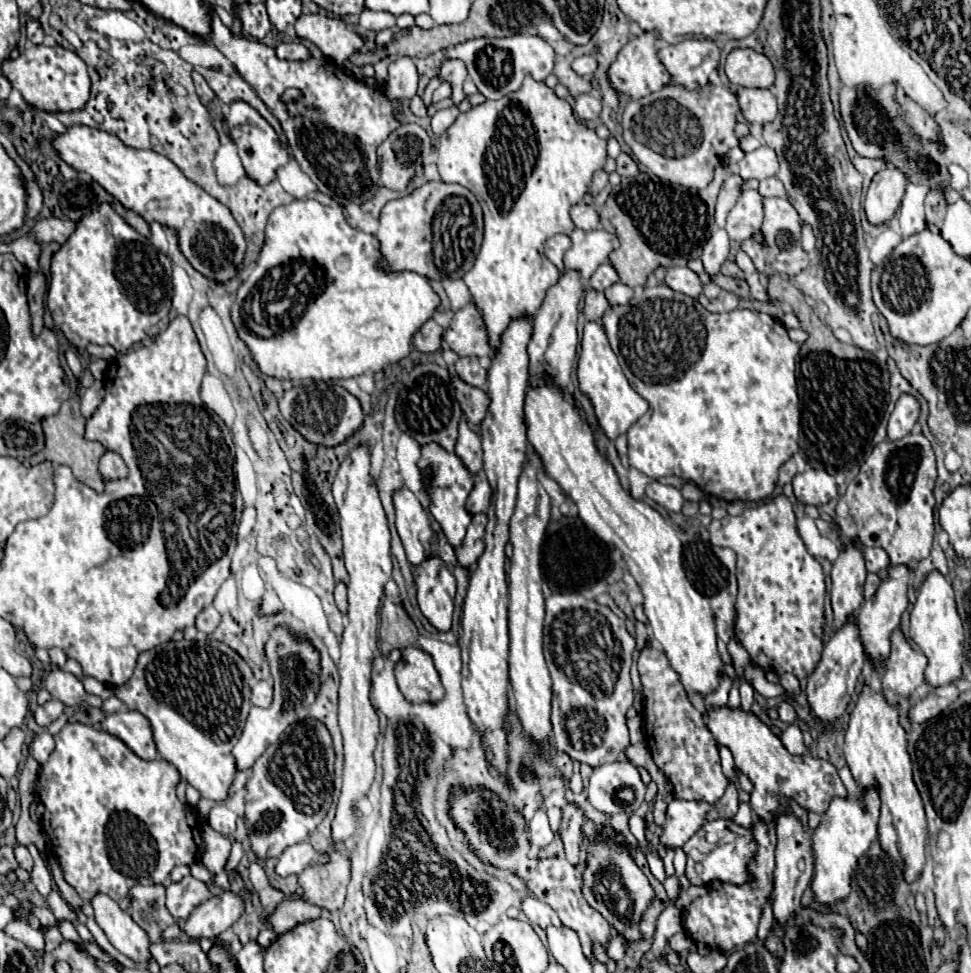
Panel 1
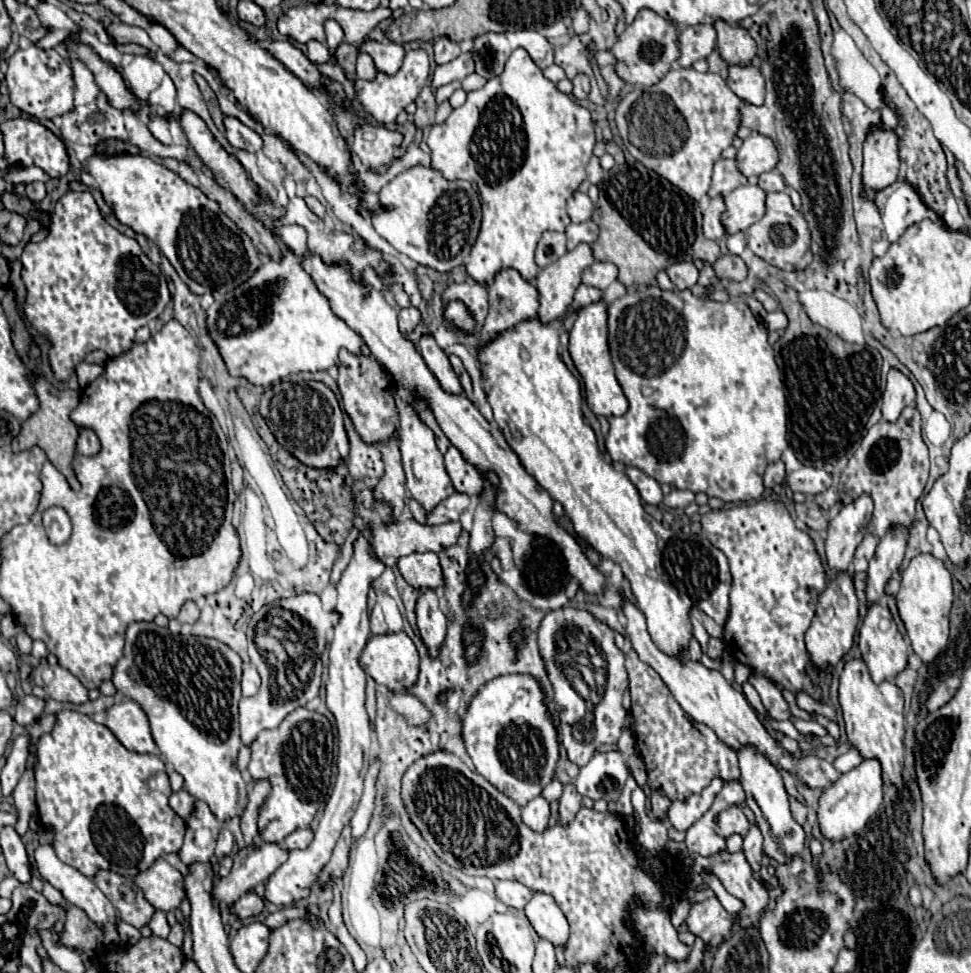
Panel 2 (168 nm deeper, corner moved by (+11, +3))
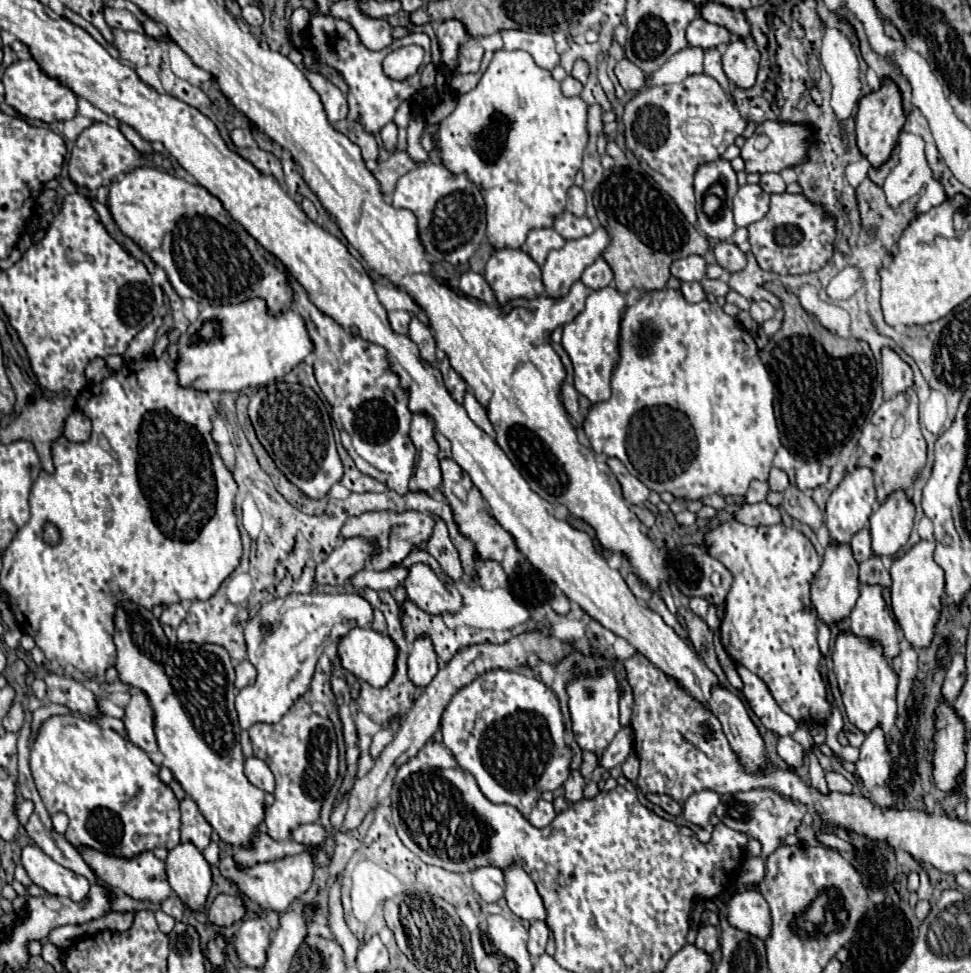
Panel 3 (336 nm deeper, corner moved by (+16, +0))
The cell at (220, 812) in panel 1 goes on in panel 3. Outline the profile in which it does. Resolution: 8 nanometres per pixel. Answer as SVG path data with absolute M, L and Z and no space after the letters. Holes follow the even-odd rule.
M186 797L180 803L182 811L182 827L180 827L180 841L182 843L192 843L198 847L198 851L204 851L210 845L210 835L212 827L196 807L196 803Z

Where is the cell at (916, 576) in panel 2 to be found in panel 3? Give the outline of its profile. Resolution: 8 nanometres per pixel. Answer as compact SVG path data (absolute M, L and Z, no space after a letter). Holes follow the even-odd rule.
M922 539L904 557L894 559L890 575L892 575L892 611L904 631L906 641L916 649L930 647L936 635L936 625L940 619L946 591L944 571L934 561L934 543Z

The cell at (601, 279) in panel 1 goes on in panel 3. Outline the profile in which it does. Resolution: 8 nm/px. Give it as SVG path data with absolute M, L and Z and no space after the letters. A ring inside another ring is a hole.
M598 257L590 267L586 267L586 271L582 273L582 279L580 279L588 289L594 289L598 291L600 287L608 287L610 281L612 281L612 269L608 267L608 263Z

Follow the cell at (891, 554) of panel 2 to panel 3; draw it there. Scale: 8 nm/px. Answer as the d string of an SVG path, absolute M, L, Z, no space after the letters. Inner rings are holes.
M904 491L888 495L870 517L872 553L876 557L896 555L908 541L914 521L914 507Z

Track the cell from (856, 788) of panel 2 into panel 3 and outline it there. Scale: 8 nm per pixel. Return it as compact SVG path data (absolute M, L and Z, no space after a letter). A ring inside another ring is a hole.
M874 729L866 735L866 741L860 747L860 757L856 761L856 789L862 797L872 801L872 791L886 785L890 775L890 755L884 741L882 729Z

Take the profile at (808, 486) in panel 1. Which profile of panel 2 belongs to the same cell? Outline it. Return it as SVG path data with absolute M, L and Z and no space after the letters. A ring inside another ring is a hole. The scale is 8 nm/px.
M803 466L789 474L787 486L793 492L803 492L805 496L815 496L825 492L831 486L831 474L827 474L823 468Z

